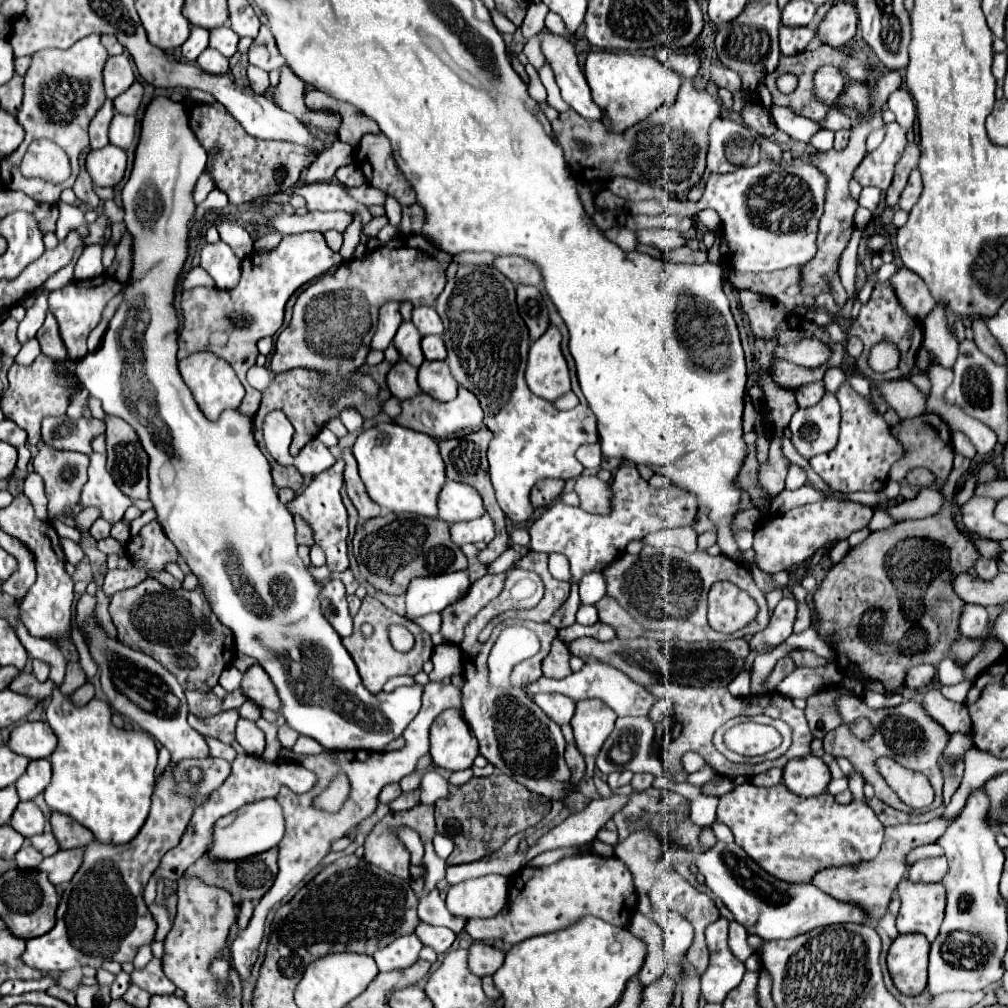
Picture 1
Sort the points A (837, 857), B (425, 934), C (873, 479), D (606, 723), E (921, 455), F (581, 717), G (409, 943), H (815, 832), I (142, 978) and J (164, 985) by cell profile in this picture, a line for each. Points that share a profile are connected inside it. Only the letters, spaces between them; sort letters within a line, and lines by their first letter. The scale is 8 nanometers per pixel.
A H
B
C
D F
E
G
I J

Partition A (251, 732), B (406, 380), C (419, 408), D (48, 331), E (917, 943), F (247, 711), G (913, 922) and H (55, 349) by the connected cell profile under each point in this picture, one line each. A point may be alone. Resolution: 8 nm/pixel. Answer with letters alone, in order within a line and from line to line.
A
B
C
D H
E
F
G

